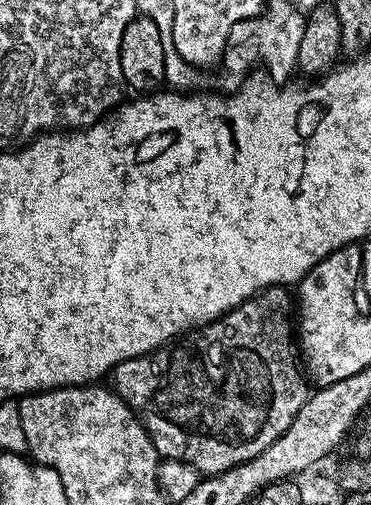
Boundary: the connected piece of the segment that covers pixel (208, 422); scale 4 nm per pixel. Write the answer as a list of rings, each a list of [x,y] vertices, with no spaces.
[[[284,286],[268,288],[217,320],[193,328],[183,338],[155,348],[146,356],[130,358],[112,369],[111,387],[139,416],[157,456],[181,460],[210,477],[262,454],[287,430],[310,395],[298,359],[294,324],[288,321],[294,316],[294,300],[288,297],[288,292]]]

